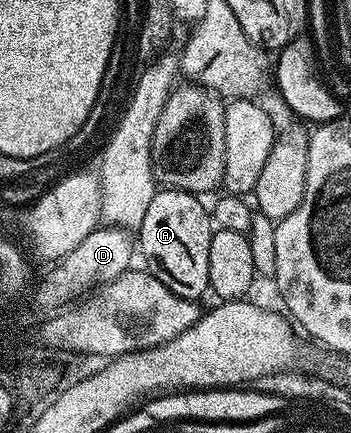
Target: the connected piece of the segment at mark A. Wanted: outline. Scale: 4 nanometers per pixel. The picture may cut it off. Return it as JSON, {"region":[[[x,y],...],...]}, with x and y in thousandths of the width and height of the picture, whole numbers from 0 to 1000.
{"region":[[[487,436],[447,439],[439,464],[416,480],[416,501],[405,501],[405,520],[393,529],[393,580],[410,587],[419,624],[436,640],[473,658],[519,688],[567,693],[578,672],[595,670],[593,633],[598,630],[598,557],[610,517],[595,480],[581,478],[584,462],[541,441],[496,441]]]}

